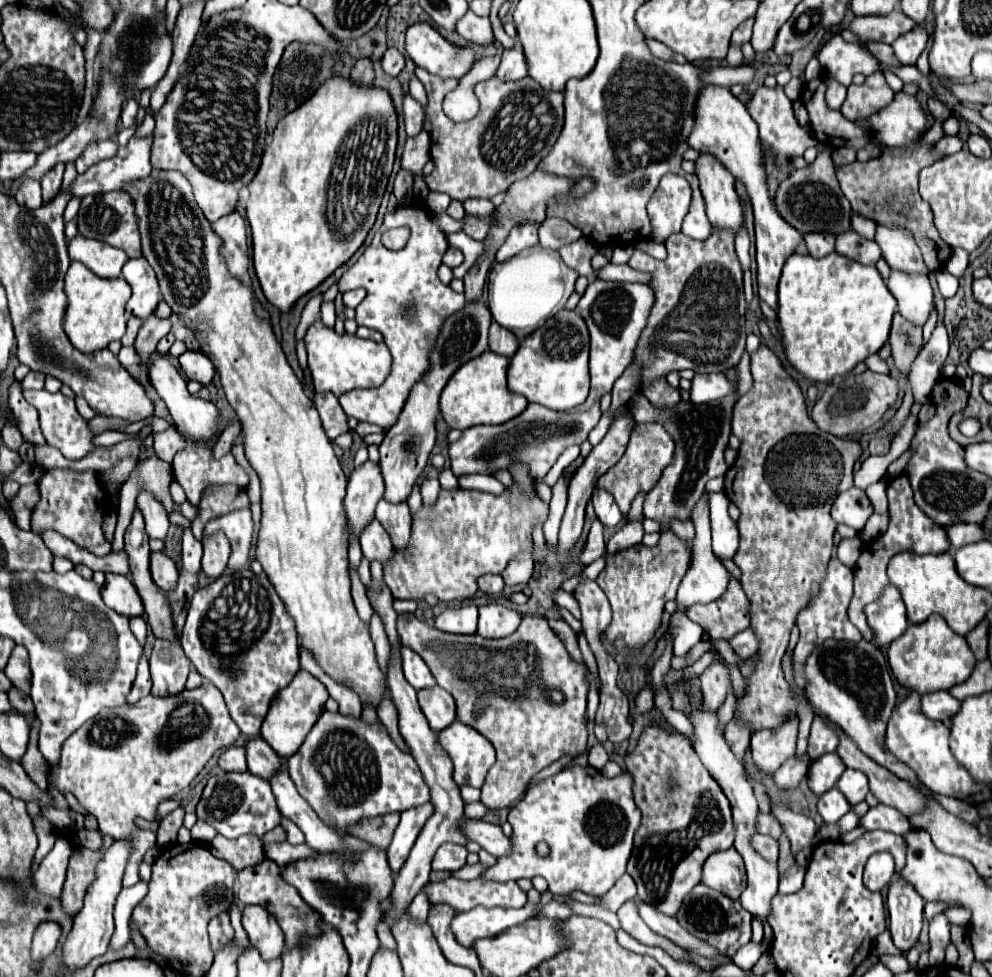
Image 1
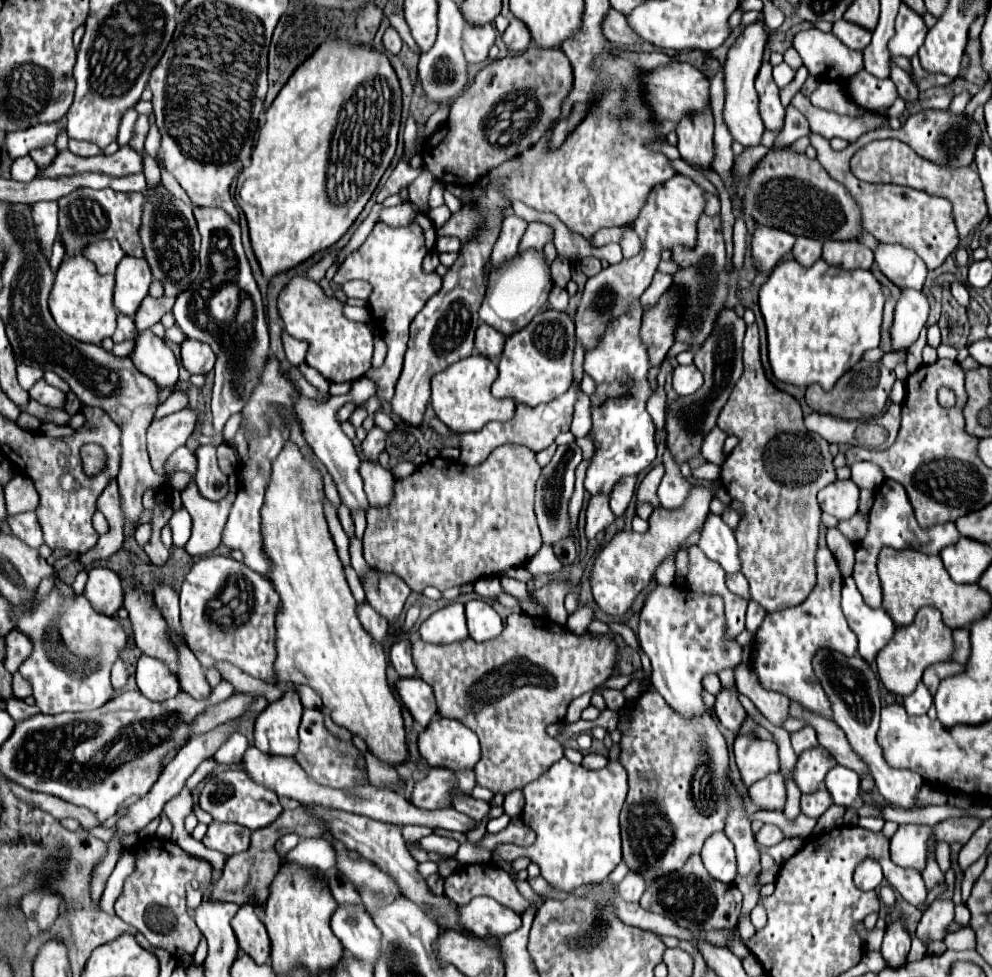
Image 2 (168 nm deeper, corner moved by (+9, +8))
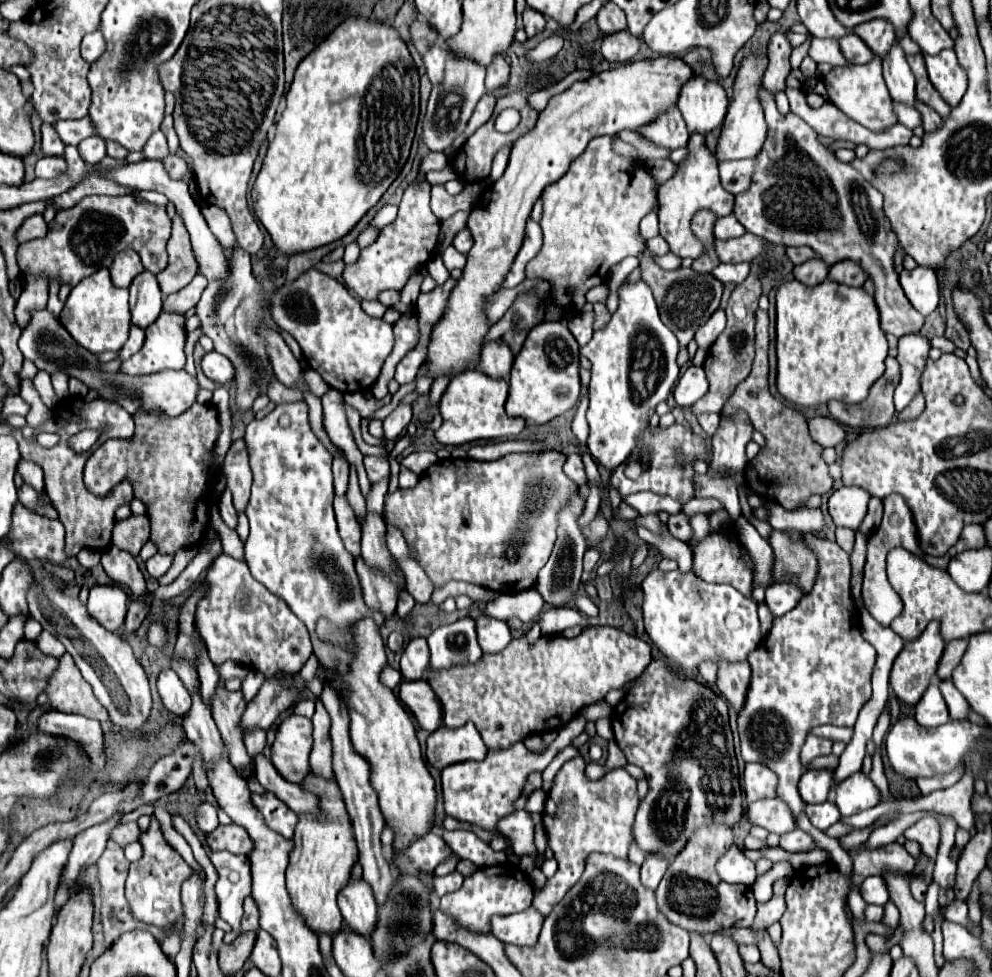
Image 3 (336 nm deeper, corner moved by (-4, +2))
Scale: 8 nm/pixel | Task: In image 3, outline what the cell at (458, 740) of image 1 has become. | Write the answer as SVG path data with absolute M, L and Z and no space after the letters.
M467 722L459 728L441 726L435 734L427 738L427 760L435 768L443 768L465 760L483 760L487 756L487 746L481 740L477 728Z

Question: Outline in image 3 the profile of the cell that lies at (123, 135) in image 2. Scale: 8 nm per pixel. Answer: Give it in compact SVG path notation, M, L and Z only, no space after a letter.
M157 130L149 136L147 144L143 146L143 154L145 154L145 158L155 158L155 160L163 160L169 154L167 140L165 140L165 134L161 130Z

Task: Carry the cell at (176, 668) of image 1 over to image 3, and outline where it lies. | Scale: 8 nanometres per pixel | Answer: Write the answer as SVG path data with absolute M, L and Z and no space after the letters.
M163 670L157 678L157 692L163 700L163 706L173 712L175 716L185 716L187 708L191 706L191 696L187 696L187 690L183 684L179 684L179 678L171 670Z

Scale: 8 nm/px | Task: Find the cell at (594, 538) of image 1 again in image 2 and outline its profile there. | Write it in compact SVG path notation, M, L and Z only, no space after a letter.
M596 494L590 498L588 510L586 510L586 536L588 536L588 540L594 540L594 536L598 532L602 532L610 524L614 524L616 516L612 514L608 502L610 502L610 494Z

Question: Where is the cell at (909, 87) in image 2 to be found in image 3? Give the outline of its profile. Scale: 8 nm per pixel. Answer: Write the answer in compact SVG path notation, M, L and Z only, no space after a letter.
M917 100L917 102L915 102L915 108L919 110L919 114L921 114L921 118L923 118L923 128L925 128L925 132L931 132L931 130L939 128L941 116L939 116L931 106L927 106L927 104L923 104L921 100Z

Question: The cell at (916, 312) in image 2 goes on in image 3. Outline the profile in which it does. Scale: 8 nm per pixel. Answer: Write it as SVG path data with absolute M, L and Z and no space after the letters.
M905 334L899 338L897 360L901 364L901 382L895 388L895 408L901 412L919 390L919 374L929 356L929 340L921 334Z

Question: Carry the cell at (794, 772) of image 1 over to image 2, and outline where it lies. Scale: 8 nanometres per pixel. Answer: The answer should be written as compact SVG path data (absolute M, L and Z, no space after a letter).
M780 772L770 774L764 780L752 784L748 788L748 796L762 810L782 812L784 804L786 804L786 788L784 788L784 780L782 780Z

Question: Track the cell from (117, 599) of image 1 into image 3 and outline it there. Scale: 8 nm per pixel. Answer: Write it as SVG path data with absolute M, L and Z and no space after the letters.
M97 584L89 592L87 610L103 624L107 630L117 632L121 630L127 614L129 596L117 584Z

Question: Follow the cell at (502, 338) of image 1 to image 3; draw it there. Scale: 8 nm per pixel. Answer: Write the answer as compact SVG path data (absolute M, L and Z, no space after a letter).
M493 340L483 346L481 352L481 370L485 370L493 378L509 378L509 370L513 364L513 352L505 340Z

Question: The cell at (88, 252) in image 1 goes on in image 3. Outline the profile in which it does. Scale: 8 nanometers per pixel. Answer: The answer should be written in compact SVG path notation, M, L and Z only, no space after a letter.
M131 248L115 254L113 258L113 264L109 266L109 272L111 272L111 280L115 286L119 288L127 288L131 284L131 280L141 274L145 268L139 260L139 254Z

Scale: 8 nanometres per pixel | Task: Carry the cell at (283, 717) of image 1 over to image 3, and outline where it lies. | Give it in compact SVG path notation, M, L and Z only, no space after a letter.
M291 714L277 728L275 742L271 746L271 762L285 780L301 784L311 772L311 746L311 720Z

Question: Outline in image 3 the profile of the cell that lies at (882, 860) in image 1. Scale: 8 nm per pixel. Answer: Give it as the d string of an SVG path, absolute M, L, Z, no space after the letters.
M869 876L861 884L861 896L865 898L867 904L885 906L889 902L889 890L887 890L885 878L883 876Z

